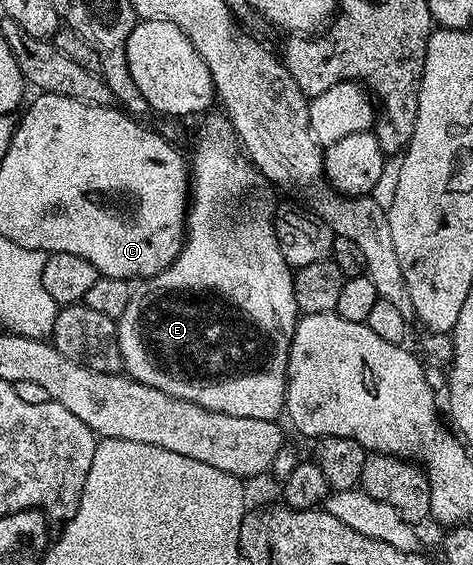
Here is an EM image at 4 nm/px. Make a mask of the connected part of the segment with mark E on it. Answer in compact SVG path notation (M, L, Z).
M225 116L201 118L202 126L198 129L198 138L194 141L194 150L188 153L188 212L182 249L179 250L173 263L154 277L145 278L142 285L131 292L128 307L124 307L124 315L116 318L118 326L118 346L122 356L122 369L134 380L148 387L156 387L169 397L181 401L191 401L213 413L236 415L244 419L268 419L278 421L286 407L286 359L290 354L290 339L294 334L294 326L298 324L300 310L294 294L294 273L289 263L280 255L280 243L274 230L274 214L276 212L275 190L269 181L254 168L246 156L234 129Z

